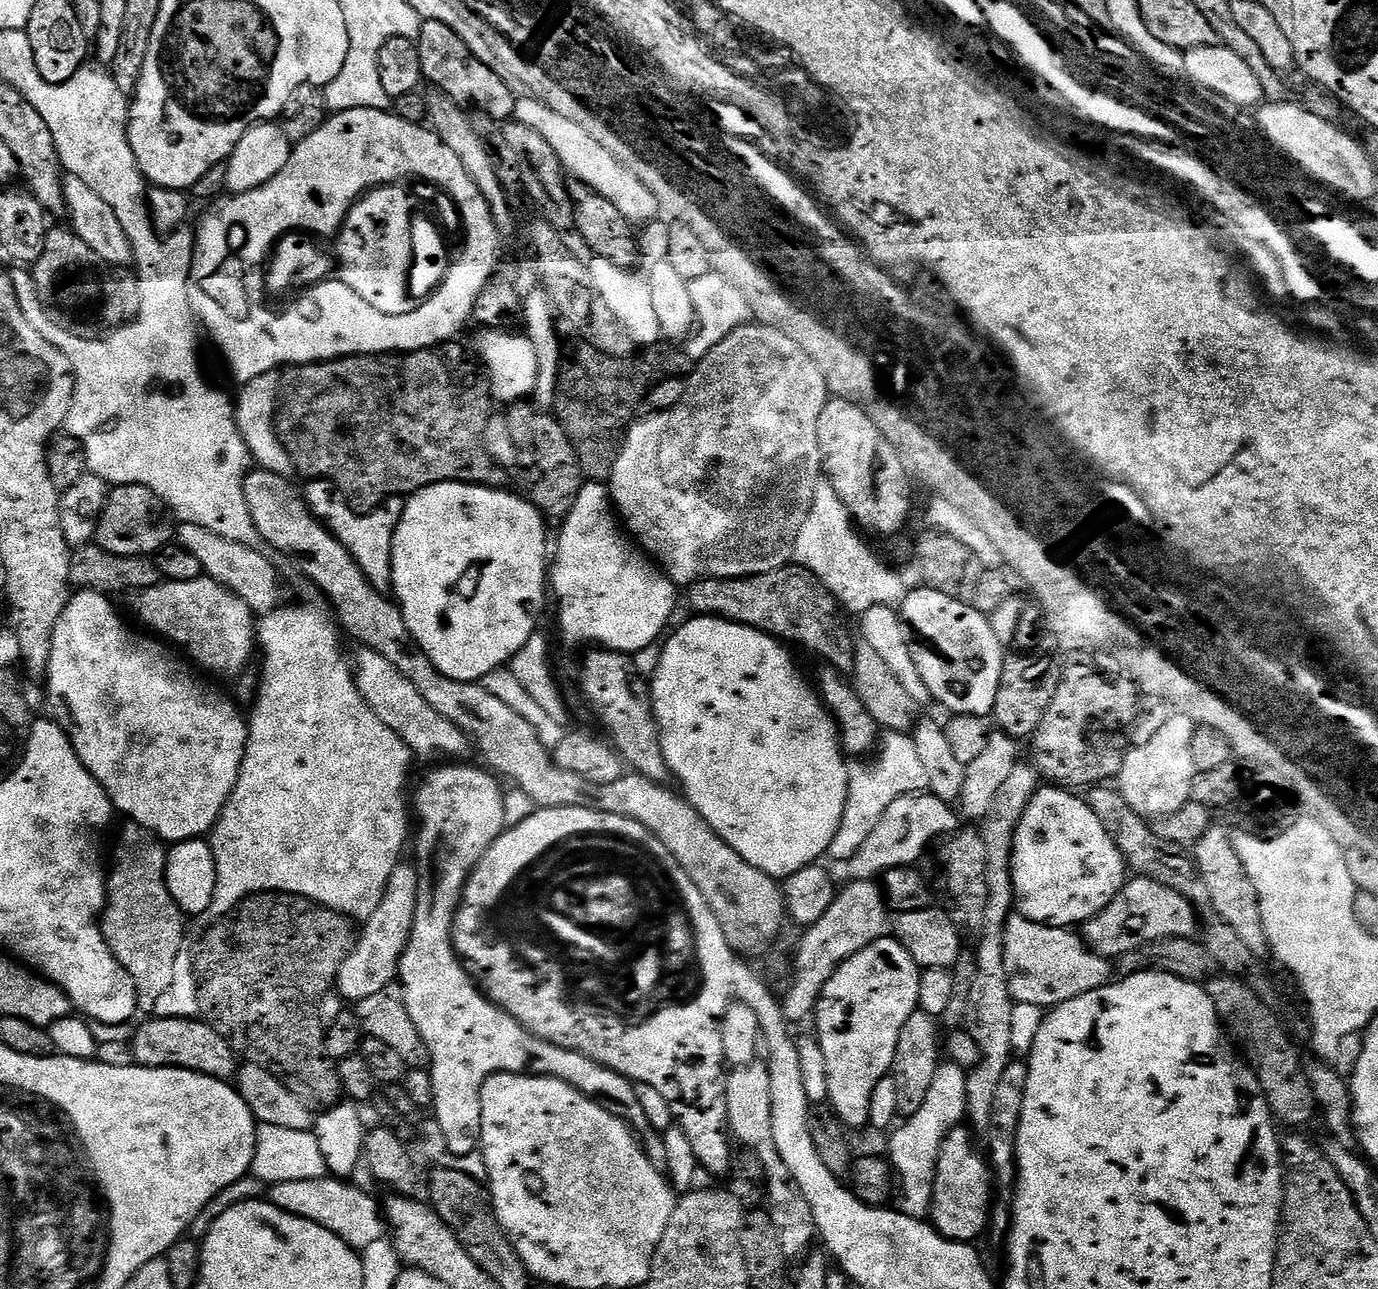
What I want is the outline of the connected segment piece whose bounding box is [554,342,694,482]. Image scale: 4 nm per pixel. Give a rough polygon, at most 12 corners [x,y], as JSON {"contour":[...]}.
{"contour":[[687,351],[611,356],[560,365],[554,415],[585,477],[608,482],[624,437]]}

